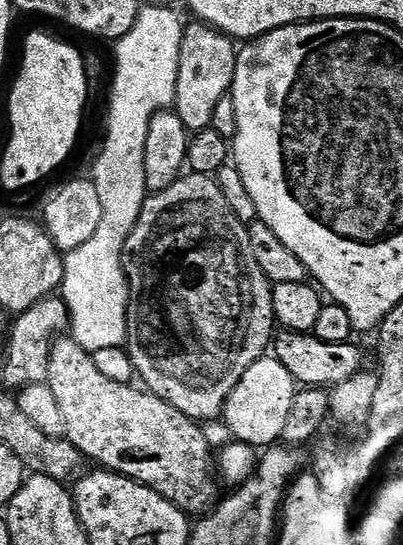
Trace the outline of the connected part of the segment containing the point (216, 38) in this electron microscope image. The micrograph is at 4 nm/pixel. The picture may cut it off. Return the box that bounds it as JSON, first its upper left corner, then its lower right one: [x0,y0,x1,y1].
[174,21,237,112]

